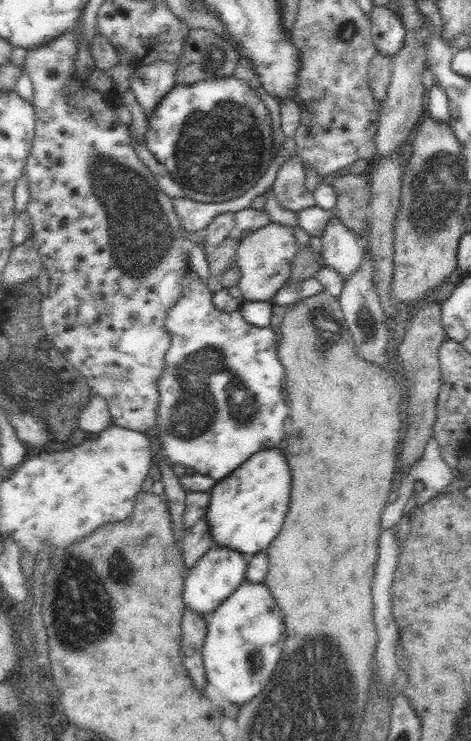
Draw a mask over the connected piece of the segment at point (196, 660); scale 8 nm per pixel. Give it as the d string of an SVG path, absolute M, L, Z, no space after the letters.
M186 607L182 618L182 658L194 686L205 692L209 686L203 664L203 642L207 635L207 617Z

